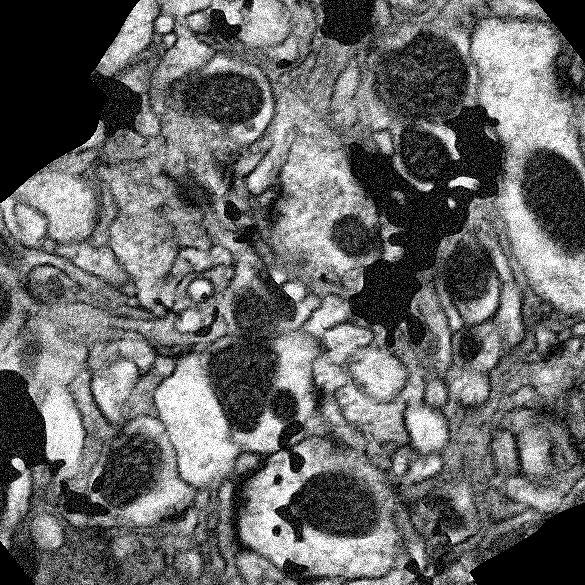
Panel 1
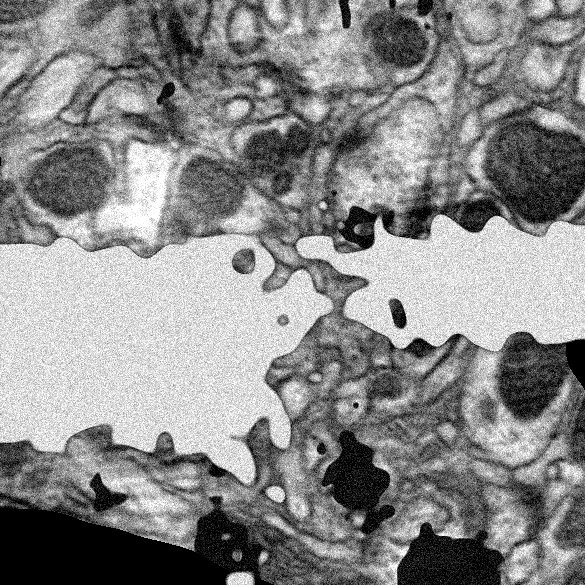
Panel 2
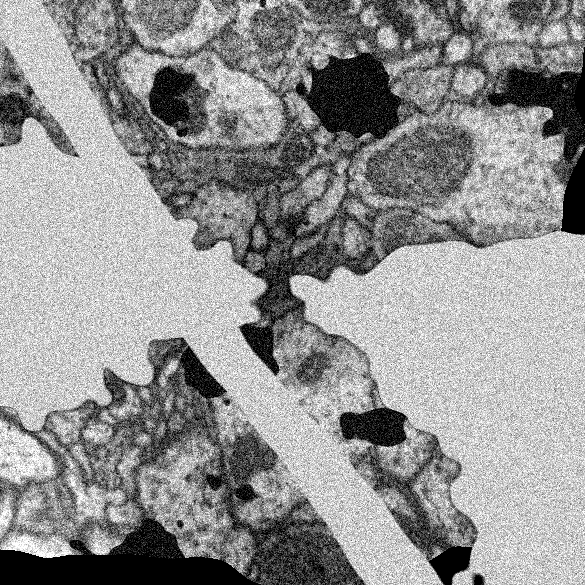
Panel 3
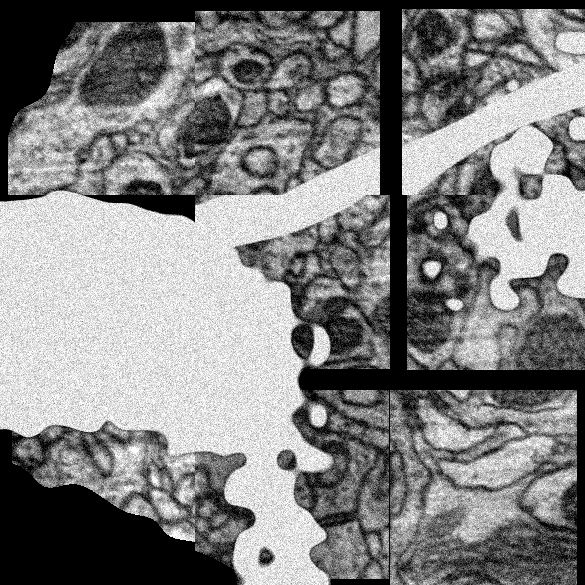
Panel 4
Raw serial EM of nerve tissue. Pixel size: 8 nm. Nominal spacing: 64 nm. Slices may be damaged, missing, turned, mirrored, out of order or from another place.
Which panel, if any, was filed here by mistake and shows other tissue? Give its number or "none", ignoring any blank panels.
3

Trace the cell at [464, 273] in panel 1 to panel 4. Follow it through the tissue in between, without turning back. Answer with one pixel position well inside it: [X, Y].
[203, 115]

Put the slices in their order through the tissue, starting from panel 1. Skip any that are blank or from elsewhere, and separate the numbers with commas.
1, 2, 4

